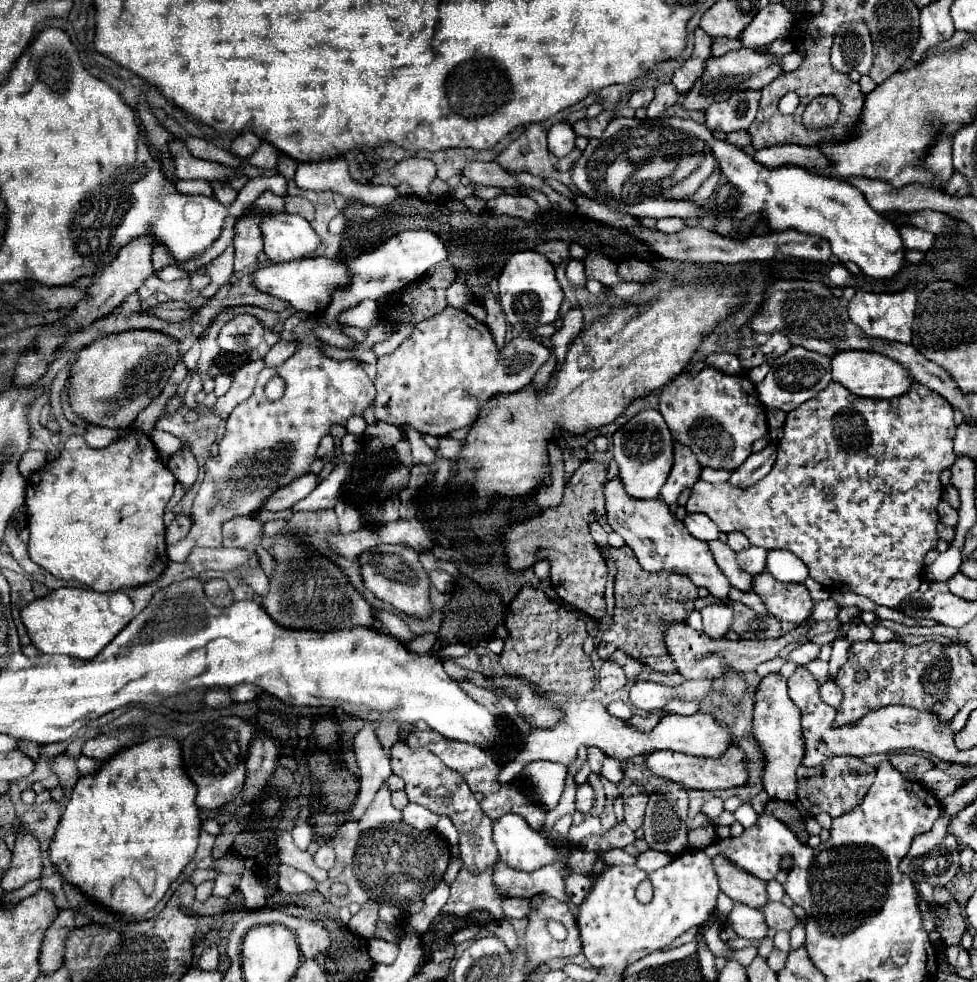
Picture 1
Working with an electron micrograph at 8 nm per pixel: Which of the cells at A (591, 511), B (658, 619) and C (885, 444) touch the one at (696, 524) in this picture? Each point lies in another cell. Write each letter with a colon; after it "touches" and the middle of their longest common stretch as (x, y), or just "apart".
A: apart
B: apart
C: touches (708, 516)

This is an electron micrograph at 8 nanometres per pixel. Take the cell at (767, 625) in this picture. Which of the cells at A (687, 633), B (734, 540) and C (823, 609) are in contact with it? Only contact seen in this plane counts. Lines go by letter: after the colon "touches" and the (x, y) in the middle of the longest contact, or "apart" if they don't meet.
A: touches (763, 638)
B: apart
C: apart

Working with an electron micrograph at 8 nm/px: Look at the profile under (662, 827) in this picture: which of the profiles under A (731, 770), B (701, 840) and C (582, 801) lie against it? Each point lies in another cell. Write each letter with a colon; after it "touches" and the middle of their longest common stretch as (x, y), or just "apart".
A: touches (677, 783)
B: touches (686, 838)
C: apart

